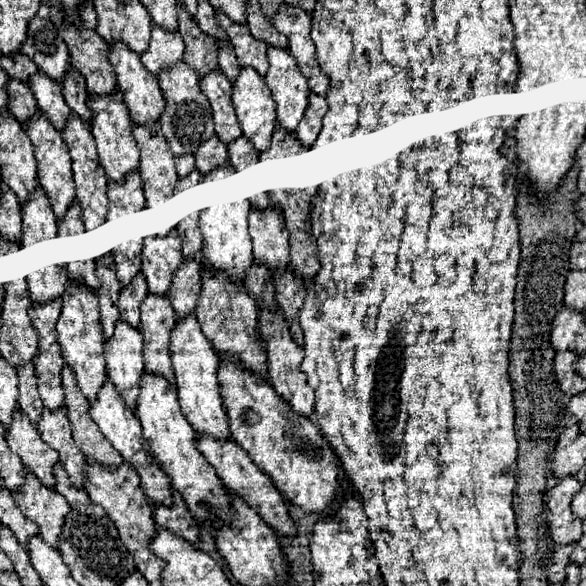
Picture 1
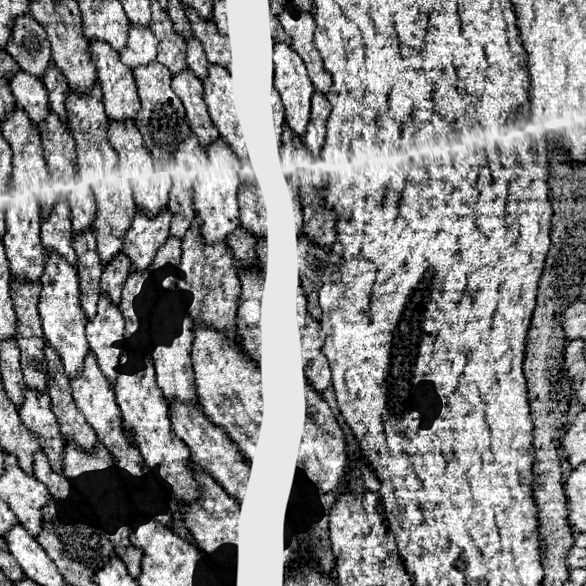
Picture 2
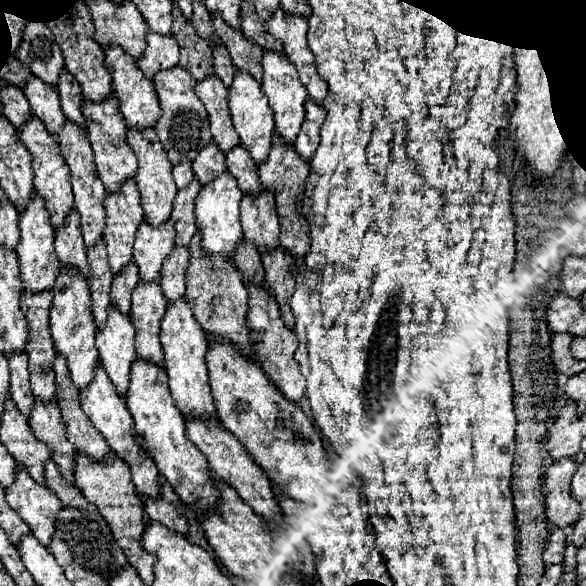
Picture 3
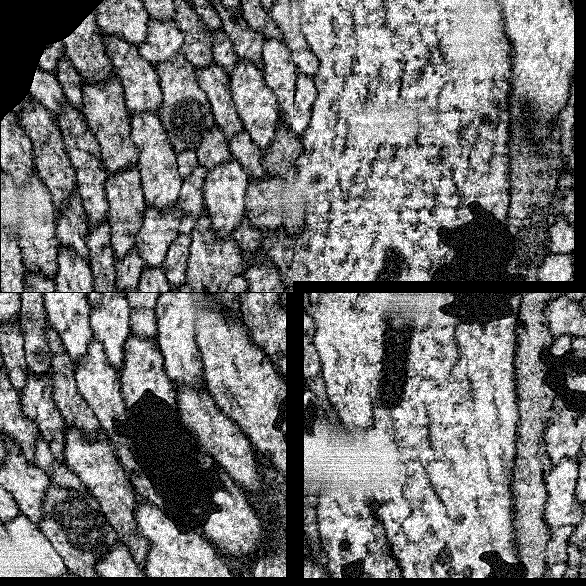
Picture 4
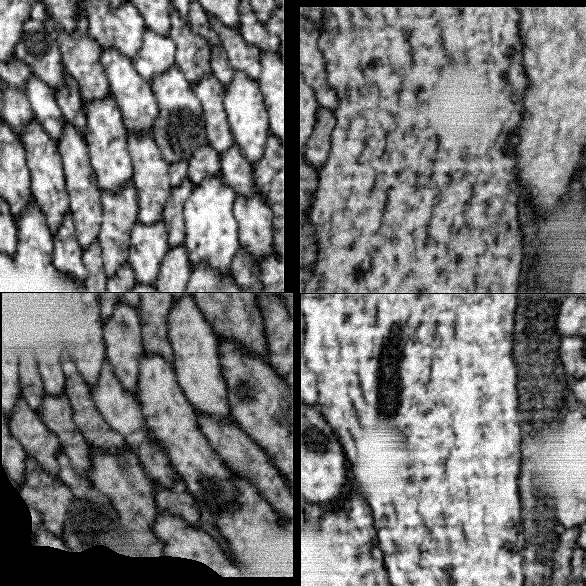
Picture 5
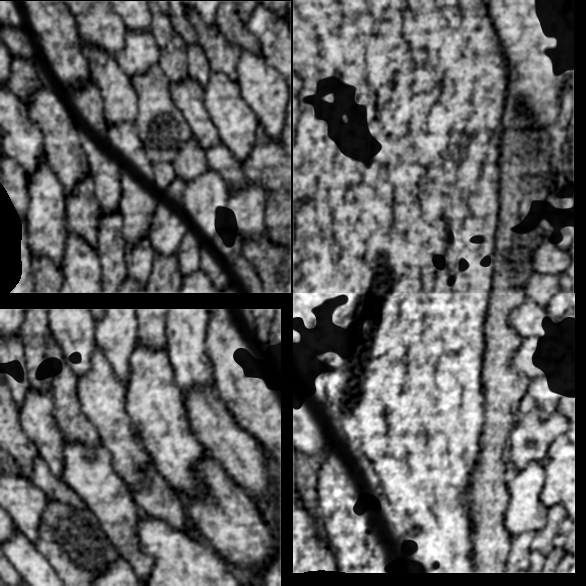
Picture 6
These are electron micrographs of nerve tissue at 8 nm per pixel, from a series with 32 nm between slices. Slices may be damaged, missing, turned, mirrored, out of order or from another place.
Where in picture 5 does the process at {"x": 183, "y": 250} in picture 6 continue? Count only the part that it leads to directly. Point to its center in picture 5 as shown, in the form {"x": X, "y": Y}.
{"x": 174, "y": 275}

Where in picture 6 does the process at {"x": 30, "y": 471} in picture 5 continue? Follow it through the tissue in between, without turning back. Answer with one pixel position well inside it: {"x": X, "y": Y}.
{"x": 21, "y": 500}

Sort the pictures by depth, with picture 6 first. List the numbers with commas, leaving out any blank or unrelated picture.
6, 4, 2, 3, 1, 5

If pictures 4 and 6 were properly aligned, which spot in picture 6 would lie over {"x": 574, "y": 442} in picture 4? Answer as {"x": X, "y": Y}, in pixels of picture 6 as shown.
{"x": 543, "y": 443}

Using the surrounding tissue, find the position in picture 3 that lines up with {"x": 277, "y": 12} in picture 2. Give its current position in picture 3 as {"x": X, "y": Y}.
{"x": 264, "y": 16}

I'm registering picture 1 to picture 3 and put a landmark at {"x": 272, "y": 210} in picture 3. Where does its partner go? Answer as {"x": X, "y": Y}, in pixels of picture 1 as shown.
{"x": 281, "y": 223}

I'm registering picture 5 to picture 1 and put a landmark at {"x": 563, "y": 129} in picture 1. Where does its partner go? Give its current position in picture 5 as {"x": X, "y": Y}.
{"x": 567, "y": 128}

